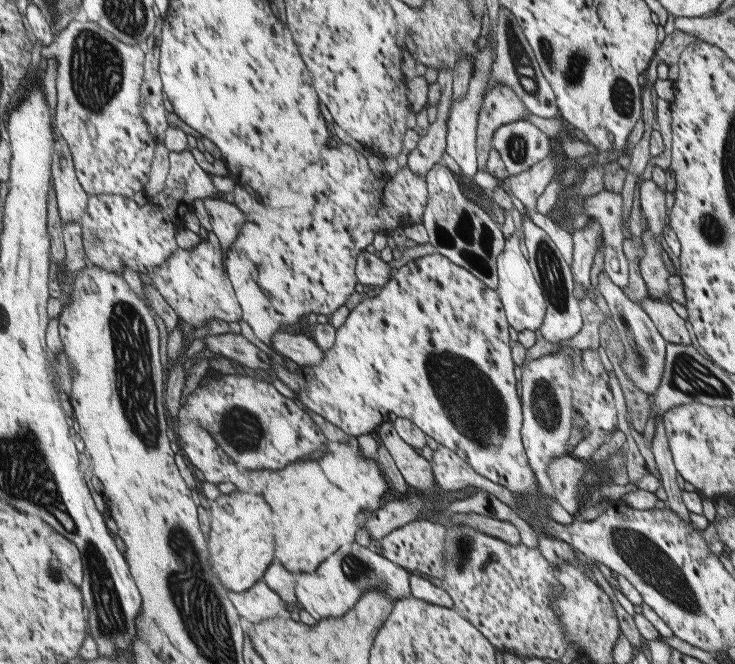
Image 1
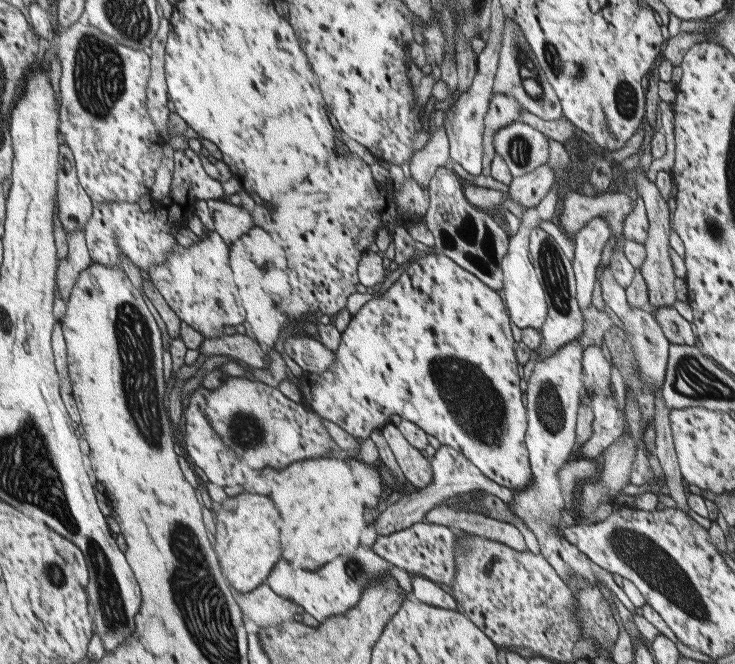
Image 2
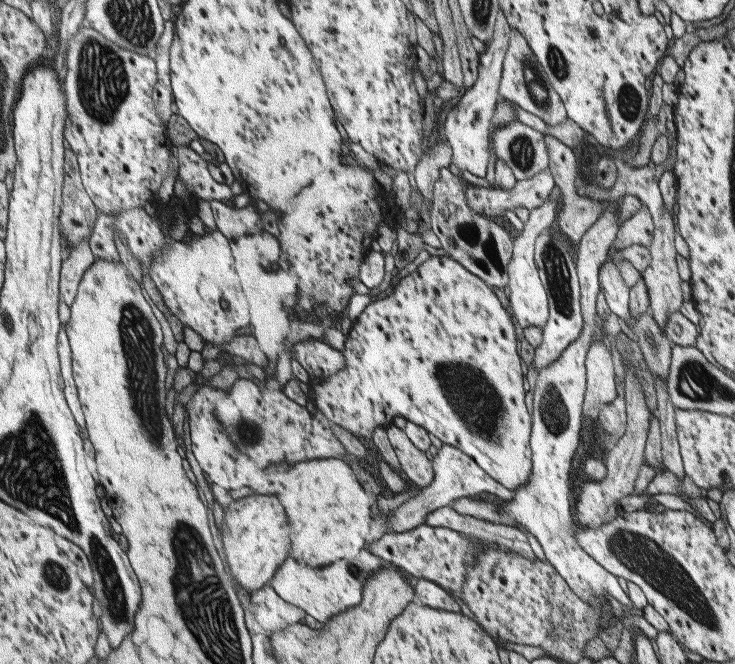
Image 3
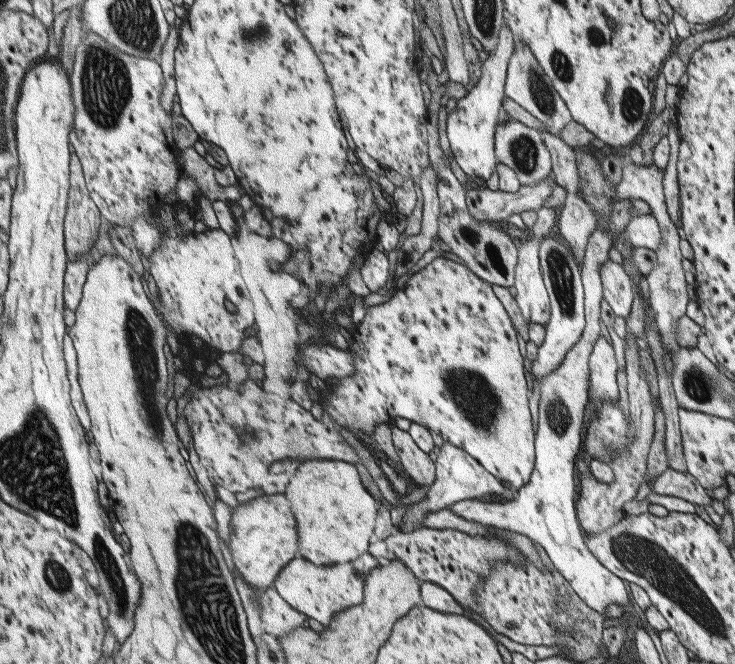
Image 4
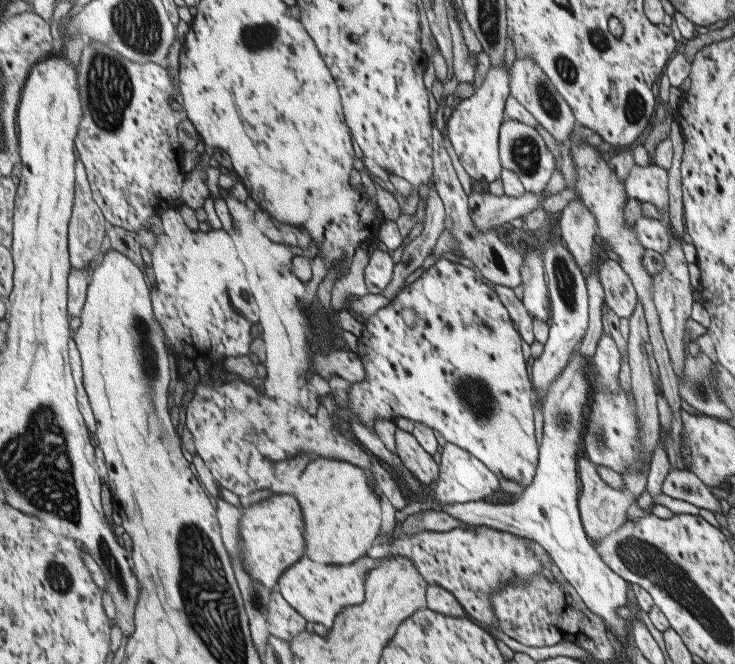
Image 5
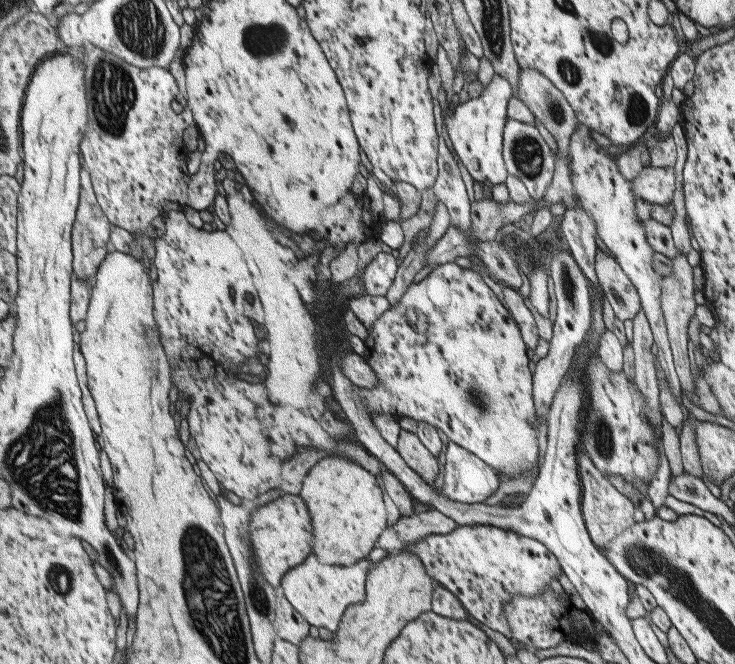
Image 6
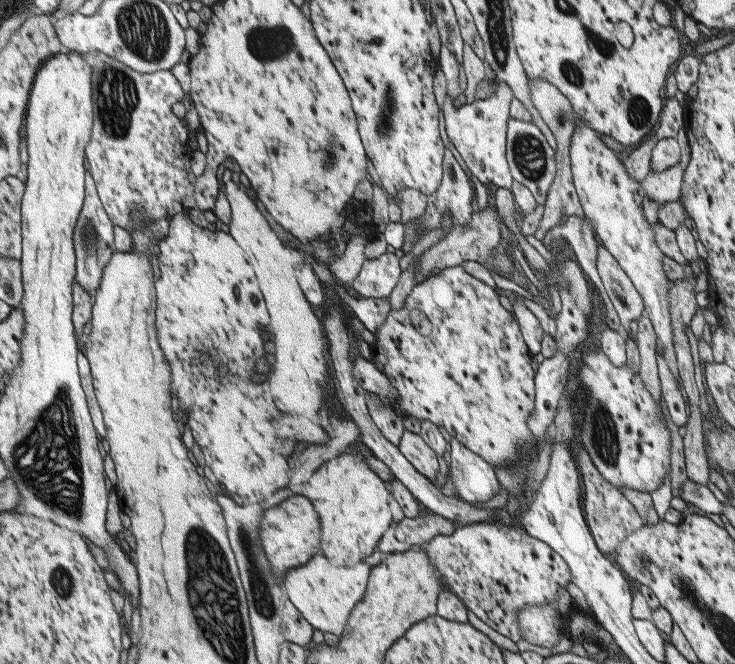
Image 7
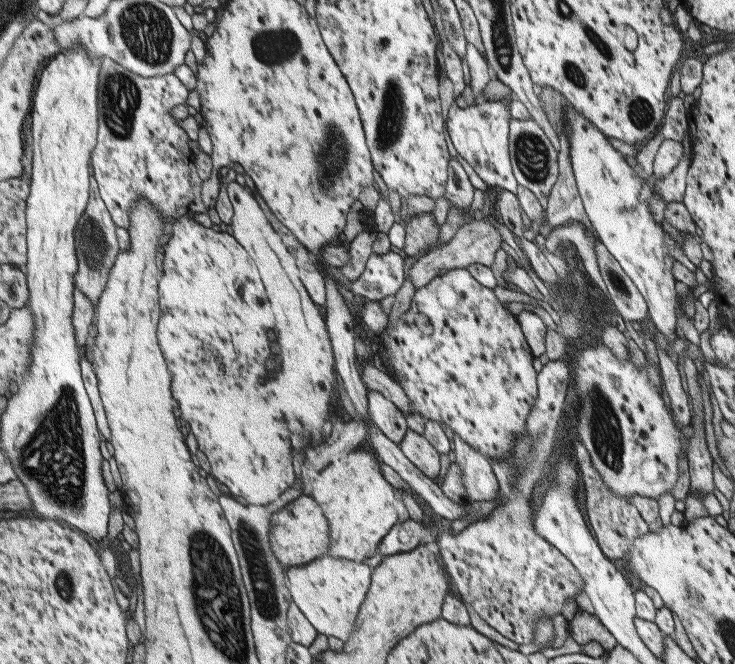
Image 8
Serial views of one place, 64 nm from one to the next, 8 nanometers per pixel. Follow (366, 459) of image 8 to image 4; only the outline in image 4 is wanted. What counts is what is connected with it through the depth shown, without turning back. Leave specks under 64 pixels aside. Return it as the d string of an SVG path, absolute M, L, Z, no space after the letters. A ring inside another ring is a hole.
M315 459L301 464L305 472L315 470L317 474L309 474L309 478L299 476L299 468L291 478L291 504L295 504L295 516L299 516L299 536L303 536L303 558L315 560L315 564L333 565L355 560L359 554L368 552L369 536L377 518L377 502L367 494L361 485L359 474L354 466L342 461L330 459Z

